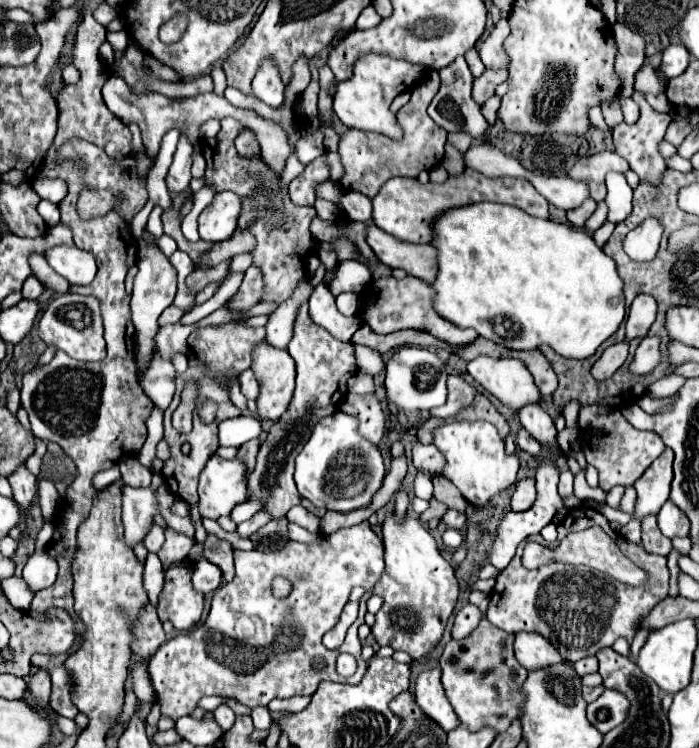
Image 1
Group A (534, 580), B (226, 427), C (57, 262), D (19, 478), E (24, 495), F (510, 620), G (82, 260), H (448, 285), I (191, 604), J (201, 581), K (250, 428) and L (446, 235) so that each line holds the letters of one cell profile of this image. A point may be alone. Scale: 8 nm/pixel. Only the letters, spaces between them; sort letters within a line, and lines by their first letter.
A F
B K
C G
D E
H L
I
J

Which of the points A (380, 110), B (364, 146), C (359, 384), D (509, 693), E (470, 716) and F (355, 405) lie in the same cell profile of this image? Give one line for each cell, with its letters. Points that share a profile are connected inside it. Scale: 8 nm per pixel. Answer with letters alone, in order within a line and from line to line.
A
B
C
D E
F

